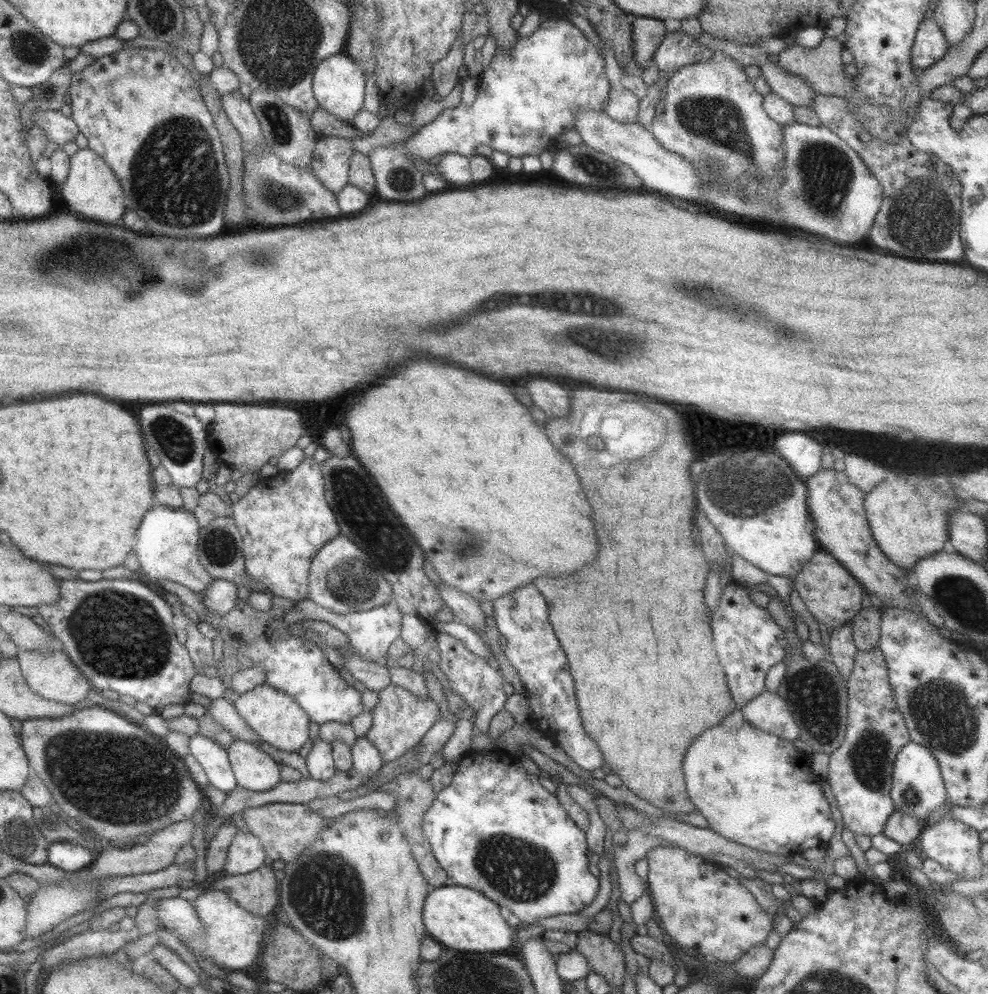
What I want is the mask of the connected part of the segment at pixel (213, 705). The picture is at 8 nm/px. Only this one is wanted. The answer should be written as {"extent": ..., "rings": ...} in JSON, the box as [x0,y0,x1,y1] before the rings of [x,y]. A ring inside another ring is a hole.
{"extent":[205,698,261,744],"rings":[[[225,698],[211,699],[205,713],[209,714],[215,722],[227,730],[234,740],[237,739],[253,744],[261,741],[259,736],[245,724],[232,703],[225,700]]]}

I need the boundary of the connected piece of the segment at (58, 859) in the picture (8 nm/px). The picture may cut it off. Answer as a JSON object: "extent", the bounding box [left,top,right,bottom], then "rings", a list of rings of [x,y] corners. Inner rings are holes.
{"extent":[47,841,93,872],"rings":[[[69,841],[54,842],[48,846],[47,862],[66,872],[85,869],[92,861],[93,852],[87,850],[85,846]]]}

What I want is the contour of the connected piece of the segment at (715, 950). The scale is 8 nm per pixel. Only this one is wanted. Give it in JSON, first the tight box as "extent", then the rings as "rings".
{"extent":[644,847,771,962],"rings":[[[655,847],[649,849],[644,856],[648,864],[648,874],[647,874],[647,883],[649,884],[648,890],[650,891],[651,900],[653,908],[655,909],[655,916],[659,916],[660,923],[659,926],[663,933],[667,936],[670,936],[671,940],[677,942],[677,944],[682,947],[693,948],[696,952],[699,952],[701,955],[711,956],[712,958],[717,958],[717,960],[725,960],[725,962],[736,961],[741,954],[746,950],[749,950],[751,946],[757,946],[757,944],[764,944],[767,934],[771,932],[771,915],[759,906],[759,903],[755,901],[755,897],[751,895],[747,888],[741,884],[736,879],[733,879],[731,876],[728,876],[722,866],[717,865],[715,862],[705,861],[700,855],[692,855],[688,852],[683,851],[679,847]]]}

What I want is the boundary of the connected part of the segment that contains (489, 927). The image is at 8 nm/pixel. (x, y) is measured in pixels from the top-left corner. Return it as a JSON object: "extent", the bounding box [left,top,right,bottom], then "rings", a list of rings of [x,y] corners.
{"extent":[422,885,516,953],"rings":[[[460,885],[434,888],[425,897],[422,923],[427,935],[447,948],[459,951],[499,953],[515,945],[516,927],[511,927],[499,913],[499,905],[483,894]]]}

